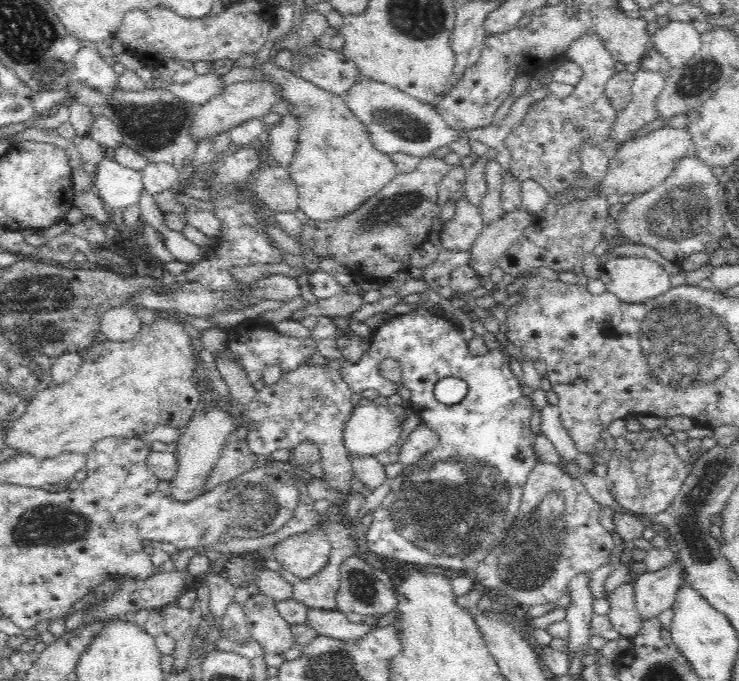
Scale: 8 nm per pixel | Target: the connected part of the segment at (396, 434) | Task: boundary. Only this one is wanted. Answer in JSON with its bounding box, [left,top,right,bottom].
[345,401,400,458]

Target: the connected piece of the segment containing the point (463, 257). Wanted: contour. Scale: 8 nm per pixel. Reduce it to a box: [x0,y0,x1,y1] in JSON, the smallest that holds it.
[423,249,471,291]

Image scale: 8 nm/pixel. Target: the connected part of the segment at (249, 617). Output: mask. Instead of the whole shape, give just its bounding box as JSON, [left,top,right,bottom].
[242,592,296,654]

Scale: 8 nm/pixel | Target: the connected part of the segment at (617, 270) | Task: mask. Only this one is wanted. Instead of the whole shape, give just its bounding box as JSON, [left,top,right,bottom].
[599,255,673,305]

